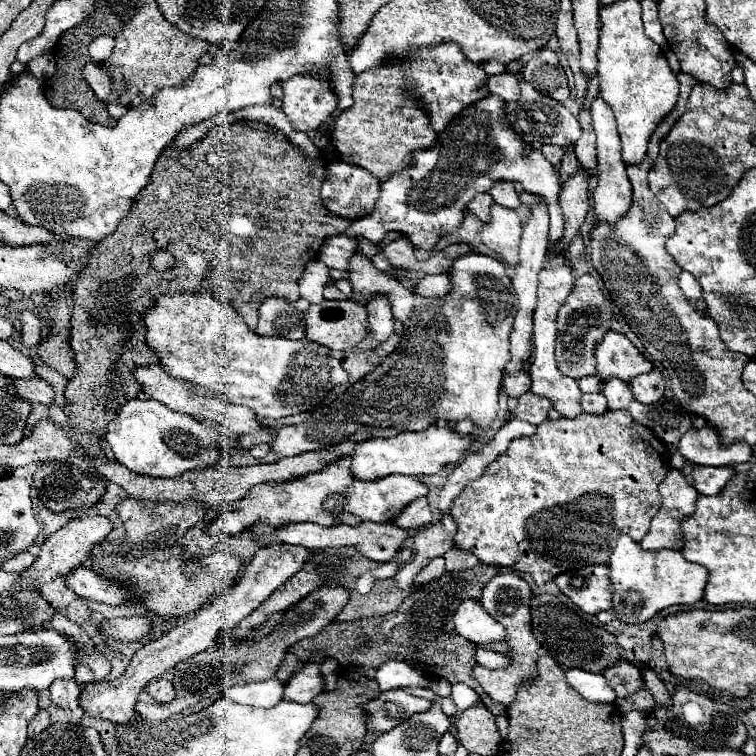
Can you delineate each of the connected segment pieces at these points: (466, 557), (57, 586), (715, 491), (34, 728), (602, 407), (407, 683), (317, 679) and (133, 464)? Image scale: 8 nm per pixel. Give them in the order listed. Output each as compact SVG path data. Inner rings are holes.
M453 547L443 557L447 561L447 571L463 571L463 569L471 569L479 563L479 559L473 553L469 553L465 549L459 549L459 547Z
M57 579L57 581L49 581L45 585L41 585L39 589L41 597L55 609L55 611L63 611L67 609L67 605L77 597L71 589L65 589L65 579Z
M695 467L691 471L693 485L701 495L719 495L725 489L729 477L733 477L733 469L729 467Z
M41 709L41 711L37 713L37 717L29 723L29 737L35 737L37 733L45 731L47 727L49 727L49 711Z
M589 393L581 397L581 407L587 413L605 413L607 411L607 399L601 393Z
M398 660L383 663L377 669L375 679L377 679L381 691L399 687L428 688L430 684L429 678L421 670Z
M323 653L313 655L301 671L297 671L285 685L285 699L287 701L295 701L295 703L309 703L313 701L313 697L317 697L319 693L323 693L325 685L323 685L323 677L319 671L321 661L325 659Z
M131 399L107 425L107 441L115 459L129 471L151 477L177 477L183 471L211 467L219 459L219 433L189 415L171 411L153 399Z

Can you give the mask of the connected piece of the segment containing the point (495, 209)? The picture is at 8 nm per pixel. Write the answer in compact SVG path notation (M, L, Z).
M495 203L491 207L491 217L481 227L479 235L481 241L503 259L503 263L511 269L509 277L513 277L513 269L519 265L519 239L521 239L521 219L517 211Z

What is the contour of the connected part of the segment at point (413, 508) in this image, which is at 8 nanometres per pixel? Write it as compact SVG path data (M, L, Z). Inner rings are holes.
M419 497L417 501L411 501L391 523L401 529L419 529L419 527L427 527L431 521L433 521L433 513L427 503L427 497Z

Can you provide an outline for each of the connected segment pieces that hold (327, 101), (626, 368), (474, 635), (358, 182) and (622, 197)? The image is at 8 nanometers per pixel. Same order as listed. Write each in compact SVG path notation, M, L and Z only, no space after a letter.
M321 73L295 75L281 81L283 111L297 131L317 131L337 109L337 93Z
M615 331L605 333L605 339L595 349L595 359L601 381L605 381L605 377L621 377L629 383L633 377L653 369L651 361L647 361L623 333Z
M465 599L453 615L455 631L471 643L491 643L505 639L505 627L489 617L479 601Z
M335 161L329 165L321 187L323 205L349 221L369 213L369 209L373 209L373 201L377 201L377 193L379 179L367 169L345 161Z
M597 95L591 103L591 117L593 117L593 129L597 135L597 163L599 163L599 185L593 193L595 199L595 215L601 221L607 221L611 225L615 225L615 221L621 217L621 213L625 213L625 209L629 209L631 205L631 185L625 173L625 163L621 159L621 143L619 143L619 133L615 127L615 117L611 107Z

